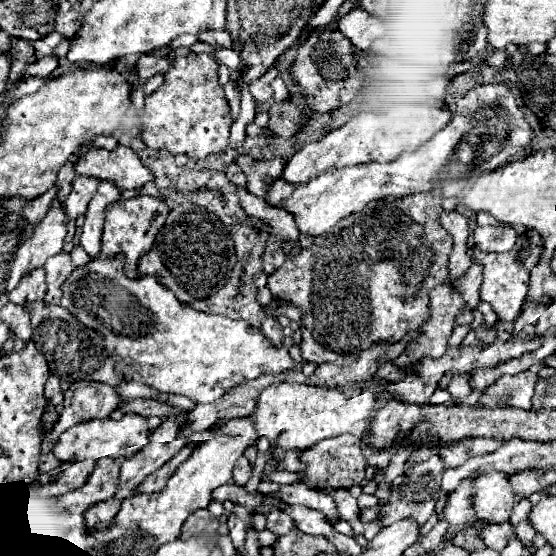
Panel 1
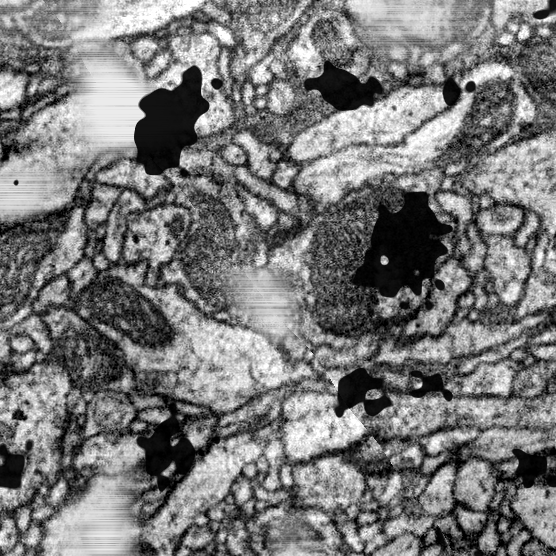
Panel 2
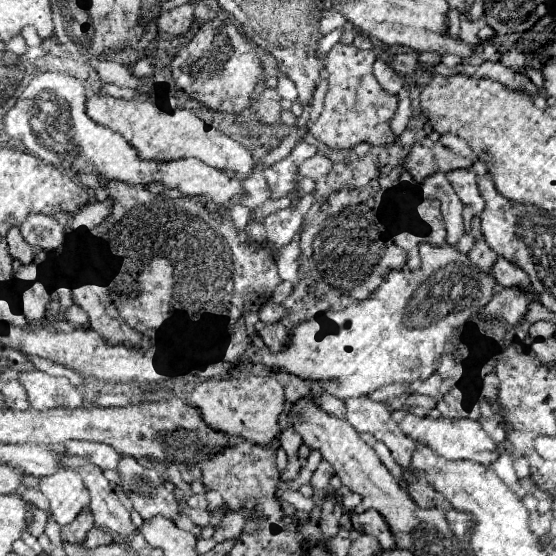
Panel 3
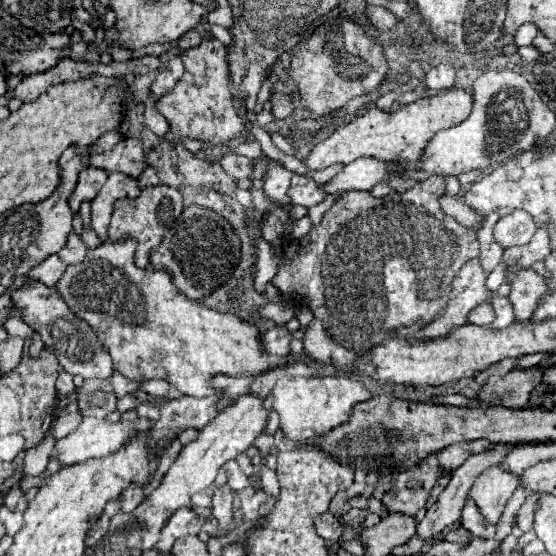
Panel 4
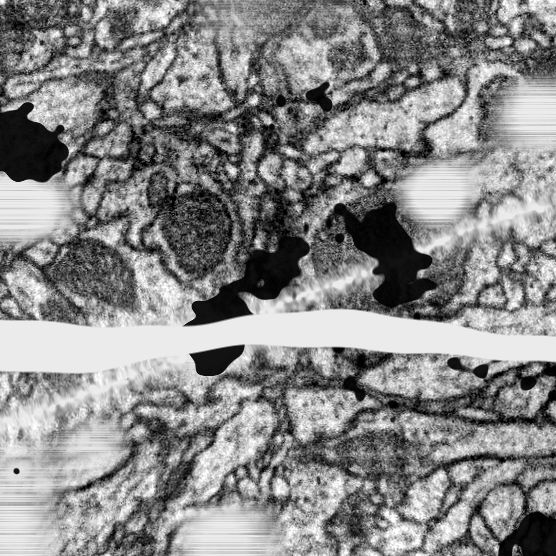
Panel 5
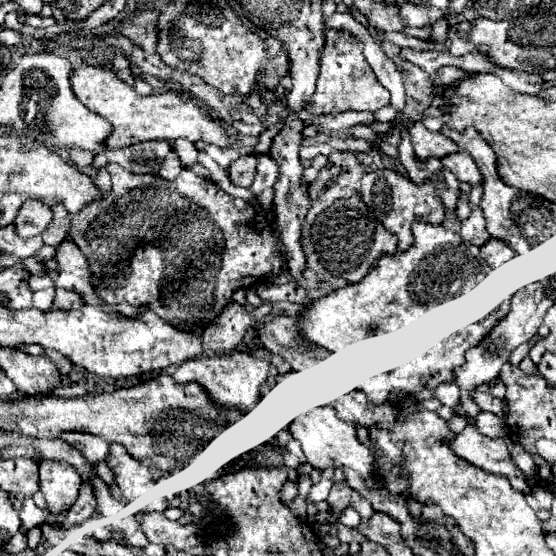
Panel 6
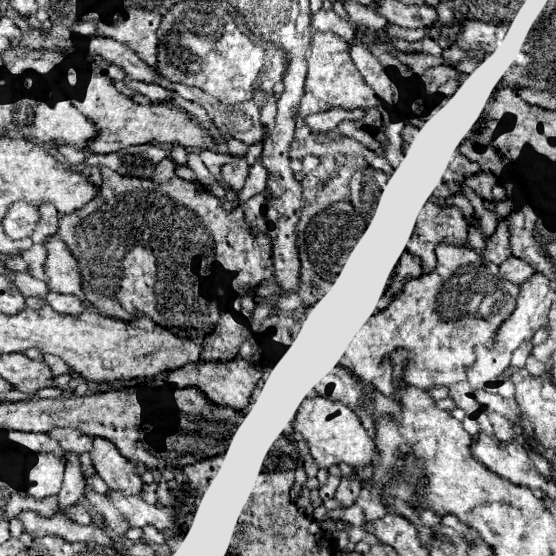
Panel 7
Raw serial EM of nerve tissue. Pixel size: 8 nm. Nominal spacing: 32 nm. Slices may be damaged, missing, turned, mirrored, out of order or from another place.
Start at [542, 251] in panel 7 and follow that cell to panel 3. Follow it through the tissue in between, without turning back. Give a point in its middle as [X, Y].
[550, 250]

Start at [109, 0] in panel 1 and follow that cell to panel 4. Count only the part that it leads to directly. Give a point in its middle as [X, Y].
[164, 18]

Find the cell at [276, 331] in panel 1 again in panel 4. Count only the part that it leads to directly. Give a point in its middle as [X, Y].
[277, 342]

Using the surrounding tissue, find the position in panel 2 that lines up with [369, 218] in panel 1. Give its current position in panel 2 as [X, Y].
[371, 200]

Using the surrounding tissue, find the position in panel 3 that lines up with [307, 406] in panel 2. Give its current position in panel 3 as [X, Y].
[258, 392]

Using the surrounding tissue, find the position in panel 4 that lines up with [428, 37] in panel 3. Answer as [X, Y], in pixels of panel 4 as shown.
[127, 37]

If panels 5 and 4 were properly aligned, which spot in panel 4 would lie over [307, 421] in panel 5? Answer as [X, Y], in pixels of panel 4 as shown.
[298, 412]

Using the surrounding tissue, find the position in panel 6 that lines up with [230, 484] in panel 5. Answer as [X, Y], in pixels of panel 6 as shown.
[339, 484]

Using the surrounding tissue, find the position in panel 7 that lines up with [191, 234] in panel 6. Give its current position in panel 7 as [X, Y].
[182, 239]

